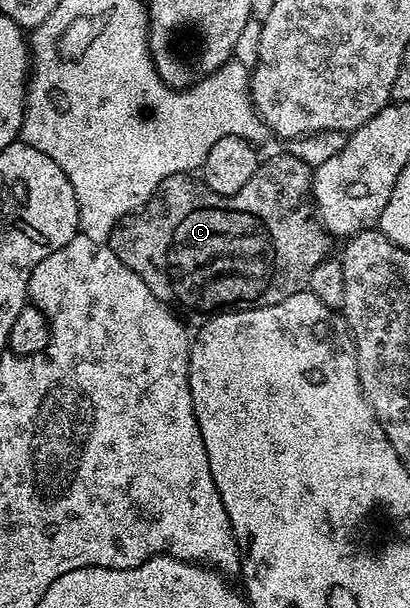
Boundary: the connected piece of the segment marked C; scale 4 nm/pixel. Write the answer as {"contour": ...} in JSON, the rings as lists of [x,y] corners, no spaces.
{"contour":[[[290,154],[273,156],[266,164],[265,161],[258,163],[255,174],[251,174],[247,186],[243,186],[243,190],[239,190],[233,196],[215,194],[215,190],[211,190],[198,177],[197,180],[195,177],[196,175],[193,174],[176,172],[171,178],[163,178],[161,185],[153,191],[153,197],[142,208],[125,216],[117,223],[107,241],[108,247],[117,255],[117,259],[127,265],[145,283],[147,290],[151,290],[151,294],[155,294],[155,298],[162,304],[178,313],[186,312],[189,316],[201,316],[200,318],[215,316],[218,312],[242,312],[252,308],[275,306],[275,302],[283,302],[283,298],[291,298],[291,294],[302,291],[308,285],[311,270],[315,270],[315,266],[330,255],[331,237],[317,219],[313,203],[313,168]]]}

